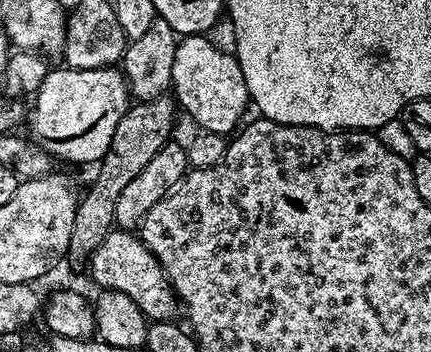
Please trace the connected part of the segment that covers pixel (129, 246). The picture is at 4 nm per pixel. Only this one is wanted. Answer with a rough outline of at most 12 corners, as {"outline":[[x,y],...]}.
{"outline":[[111,229],[91,254],[99,288],[147,319],[180,313],[167,274],[138,233]]}

